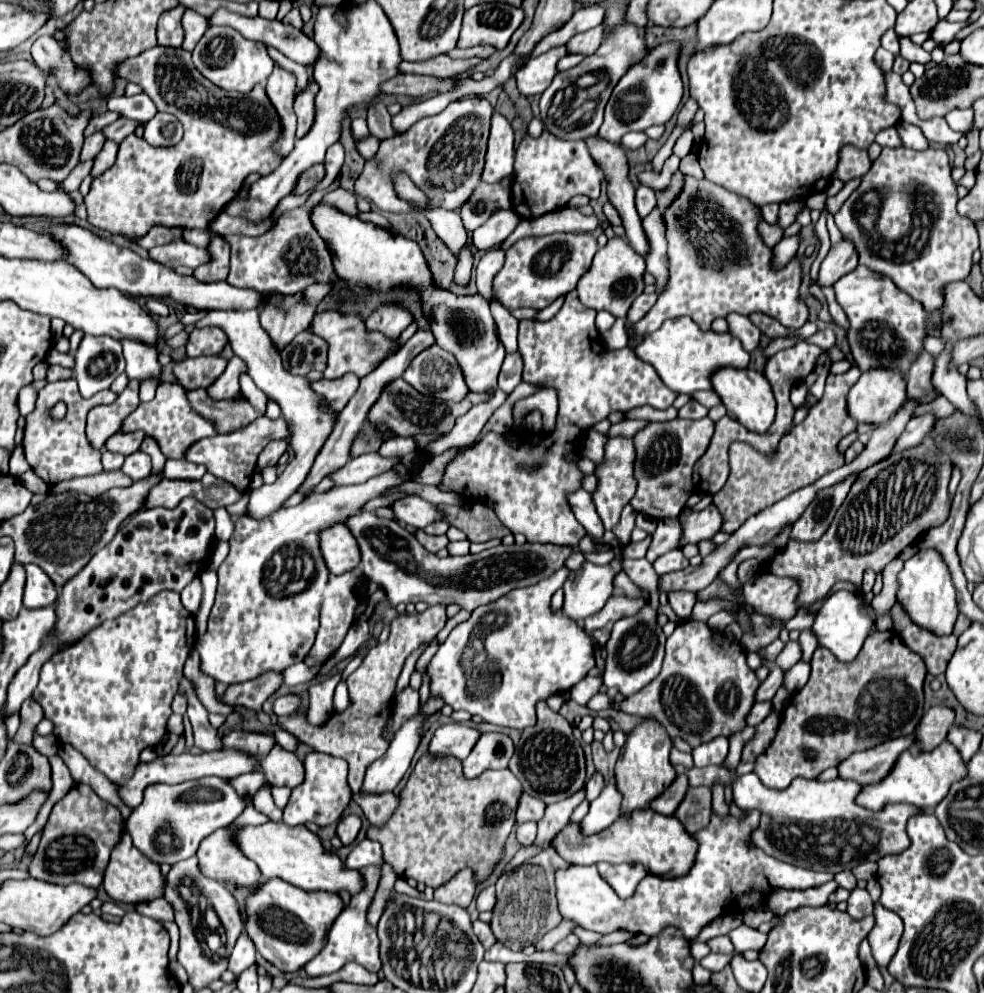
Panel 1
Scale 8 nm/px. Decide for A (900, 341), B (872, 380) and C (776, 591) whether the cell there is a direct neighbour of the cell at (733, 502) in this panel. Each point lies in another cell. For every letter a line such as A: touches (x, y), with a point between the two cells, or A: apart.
A: touches (858, 367)
B: touches (846, 400)
C: apart

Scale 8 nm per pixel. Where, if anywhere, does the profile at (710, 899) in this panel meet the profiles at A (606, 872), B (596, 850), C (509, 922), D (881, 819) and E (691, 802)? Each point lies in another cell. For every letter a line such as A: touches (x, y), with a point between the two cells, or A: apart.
A: touches (613, 889)
B: touches (688, 871)
C: touches (555, 889)
D: touches (791, 863)
E: touches (705, 826)

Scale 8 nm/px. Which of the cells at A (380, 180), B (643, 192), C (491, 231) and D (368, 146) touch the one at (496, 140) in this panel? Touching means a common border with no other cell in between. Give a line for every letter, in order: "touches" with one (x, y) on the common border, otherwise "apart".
A: touches (484, 155)
B: apart
C: apart
D: apart

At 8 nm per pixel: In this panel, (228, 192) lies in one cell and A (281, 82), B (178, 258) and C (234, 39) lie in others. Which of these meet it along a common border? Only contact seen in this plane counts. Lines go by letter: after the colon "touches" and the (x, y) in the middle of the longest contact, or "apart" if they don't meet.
A: touches (279, 119)
B: touches (207, 260)
C: touches (218, 85)

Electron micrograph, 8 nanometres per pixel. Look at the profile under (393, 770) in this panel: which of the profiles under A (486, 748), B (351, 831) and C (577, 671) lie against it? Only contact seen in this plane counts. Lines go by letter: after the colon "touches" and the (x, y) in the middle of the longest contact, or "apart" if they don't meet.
A: apart
B: apart
C: touches (440, 698)

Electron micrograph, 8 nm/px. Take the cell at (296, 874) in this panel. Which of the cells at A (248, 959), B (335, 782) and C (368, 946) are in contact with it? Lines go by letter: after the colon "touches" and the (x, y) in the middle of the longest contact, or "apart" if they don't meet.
A: apart
B: touches (293, 825)
C: touches (364, 883)

